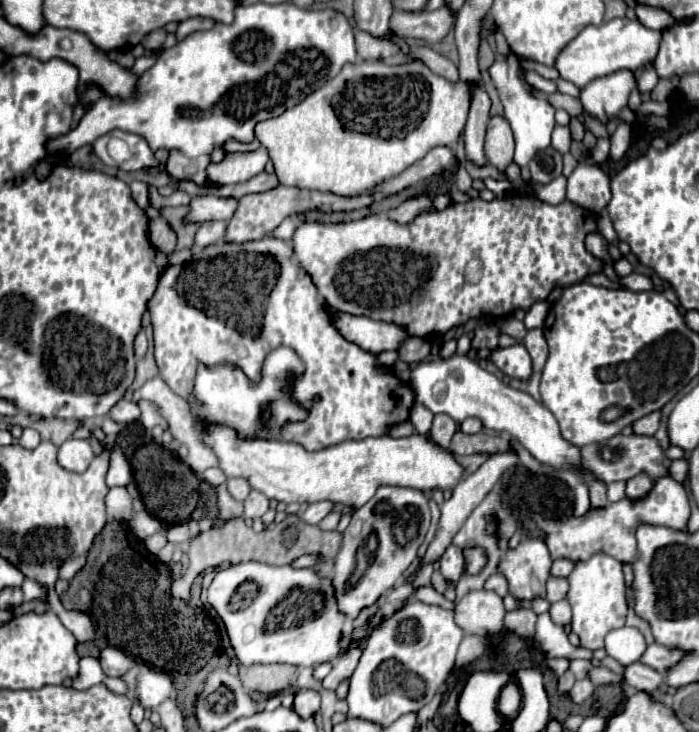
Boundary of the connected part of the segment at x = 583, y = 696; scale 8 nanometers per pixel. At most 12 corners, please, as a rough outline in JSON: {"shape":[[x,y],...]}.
{"shape":[[584,677],[574,683],[570,697],[584,703],[596,691],[592,679]]}

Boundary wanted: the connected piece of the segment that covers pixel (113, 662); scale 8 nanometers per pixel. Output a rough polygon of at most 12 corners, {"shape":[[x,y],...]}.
{"shape":[[116,647],[100,653],[108,677],[122,677],[132,669],[130,657]]}

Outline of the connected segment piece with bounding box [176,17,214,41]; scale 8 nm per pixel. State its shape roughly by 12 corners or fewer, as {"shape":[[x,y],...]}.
{"shape":[[192,17],[178,25],[176,39],[182,41],[190,33],[212,29],[214,21]]}

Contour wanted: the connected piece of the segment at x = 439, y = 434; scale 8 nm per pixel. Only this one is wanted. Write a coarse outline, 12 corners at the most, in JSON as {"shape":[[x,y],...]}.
{"shape":[[434,415],[430,437],[448,447],[458,425],[448,415]]}

